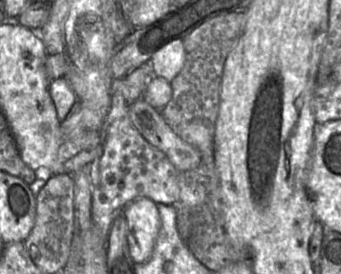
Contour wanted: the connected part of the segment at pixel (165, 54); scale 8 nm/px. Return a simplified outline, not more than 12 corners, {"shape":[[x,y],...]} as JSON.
{"shape":[[183,39],[163,45],[149,63],[168,82],[185,62]]}

